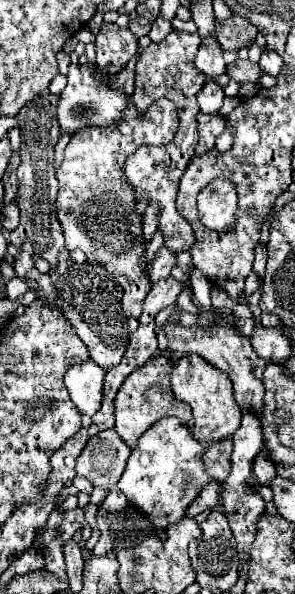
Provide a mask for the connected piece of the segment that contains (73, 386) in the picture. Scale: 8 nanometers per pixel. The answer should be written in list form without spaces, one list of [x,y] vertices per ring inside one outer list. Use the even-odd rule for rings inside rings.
[[[92,360],[68,368],[64,382],[72,402],[82,414],[92,416],[98,412],[102,402],[102,380],[104,380],[104,370]]]

